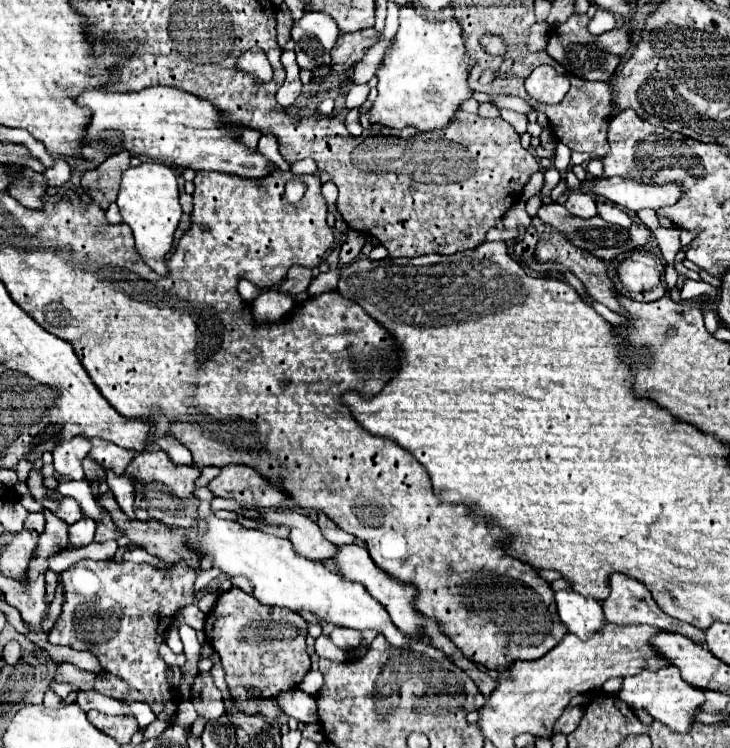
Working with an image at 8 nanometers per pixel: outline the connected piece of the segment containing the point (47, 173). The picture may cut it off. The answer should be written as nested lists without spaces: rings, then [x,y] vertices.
[[[56,158],[54,166],[46,168],[42,174],[44,178],[48,178],[48,192],[54,192],[56,188],[60,188],[64,182],[70,180],[70,166],[62,158]]]

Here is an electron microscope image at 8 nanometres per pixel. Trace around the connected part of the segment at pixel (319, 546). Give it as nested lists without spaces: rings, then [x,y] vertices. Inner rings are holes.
[[[264,510],[260,512],[262,524],[276,524],[276,526],[288,526],[292,542],[292,548],[296,554],[308,558],[308,560],[324,560],[332,558],[336,554],[336,546],[328,542],[318,524],[312,522],[308,516],[298,512],[284,512],[284,510]]]

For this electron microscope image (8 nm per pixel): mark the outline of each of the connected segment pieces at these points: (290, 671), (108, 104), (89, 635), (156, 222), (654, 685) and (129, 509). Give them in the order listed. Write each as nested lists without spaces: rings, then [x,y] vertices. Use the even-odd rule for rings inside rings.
[[[234,586],[234,588],[230,588],[228,592],[224,592],[224,594],[220,594],[220,596],[218,596],[216,606],[212,608],[212,612],[210,612],[210,614],[208,614],[208,618],[206,618],[204,632],[206,632],[206,642],[208,642],[208,644],[216,650],[216,654],[218,654],[218,656],[220,656],[220,660],[222,660],[222,668],[224,668],[224,672],[226,672],[226,684],[228,684],[228,688],[230,688],[232,696],[236,698],[238,708],[240,708],[242,712],[246,712],[246,714],[258,714],[261,712],[264,716],[270,717],[272,720],[275,720],[278,716],[280,716],[283,713],[282,710],[278,708],[278,706],[274,705],[273,708],[268,708],[266,709],[266,712],[262,712],[264,709],[258,709],[256,698],[272,698],[272,696],[276,696],[276,694],[280,694],[280,692],[284,692],[284,690],[294,690],[294,688],[302,682],[302,678],[304,678],[304,676],[306,676],[306,672],[310,670],[310,656],[306,654],[308,622],[306,622],[300,614],[292,614],[290,610],[280,610],[280,608],[270,608],[270,606],[264,606],[264,604],[258,604],[258,602],[256,602],[250,594],[246,594],[244,590],[240,590],[240,588],[236,588],[236,586]]]
[[[164,86],[126,94],[108,90],[84,90],[80,98],[76,98],[76,104],[88,106],[92,112],[90,124],[84,130],[82,144],[98,152],[116,154],[128,150],[130,154],[170,162],[192,170],[216,170],[242,178],[268,176],[268,160],[258,152],[250,152],[238,144],[236,134],[220,126],[220,114],[216,114],[214,106],[188,92]]]
[[[80,560],[60,572],[64,604],[48,640],[50,644],[94,652],[106,672],[130,682],[126,702],[162,702],[162,708],[154,708],[156,716],[174,720],[180,698],[166,682],[168,666],[158,656],[158,646],[164,642],[176,610],[194,602],[194,580],[196,572],[186,562],[166,564],[166,570],[162,570],[152,564]]]
[[[144,162],[140,166],[132,166],[122,174],[122,184],[116,200],[122,222],[132,228],[136,240],[136,252],[143,261],[156,273],[166,276],[168,269],[164,264],[164,256],[170,252],[172,234],[180,222],[182,208],[178,204],[178,182],[174,172],[160,162]]]
[[[668,666],[662,670],[640,670],[636,676],[626,676],[622,682],[622,688],[616,692],[616,696],[626,702],[632,710],[646,710],[654,720],[666,724],[674,732],[690,730],[692,716],[698,712],[700,702],[704,702],[704,694],[700,688],[694,688],[686,684],[680,678],[680,670],[676,666]]]
[[[108,472],[108,486],[118,502],[118,506],[122,508],[124,514],[128,514],[128,518],[136,518],[134,516],[134,482],[128,476],[114,476]]]

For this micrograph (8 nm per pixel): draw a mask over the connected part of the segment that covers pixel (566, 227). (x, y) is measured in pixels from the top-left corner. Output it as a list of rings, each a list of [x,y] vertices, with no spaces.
[[[550,202],[550,204],[542,204],[538,214],[536,214],[544,224],[552,226],[554,230],[558,230],[560,234],[564,234],[574,246],[602,258],[602,260],[614,260],[620,252],[628,252],[628,250],[634,250],[634,248],[644,248],[648,242],[650,242],[650,230],[638,222],[632,224],[630,230],[624,230],[620,226],[614,226],[614,224],[608,224],[606,220],[602,220],[600,216],[594,216],[594,218],[588,218],[588,220],[582,220],[578,216],[572,216],[562,204],[558,202]]]

